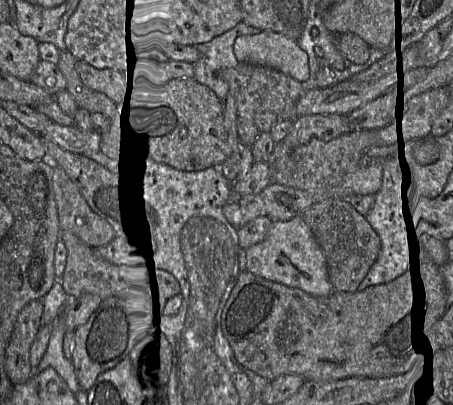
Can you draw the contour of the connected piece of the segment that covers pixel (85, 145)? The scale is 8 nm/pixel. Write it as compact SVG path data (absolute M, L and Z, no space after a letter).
M51 121L43 133L38 133L42 136L44 140L54 142L62 149L83 155L87 151L97 151L100 150L101 134L95 130L90 132L84 132L74 126L62 126L58 123Z

